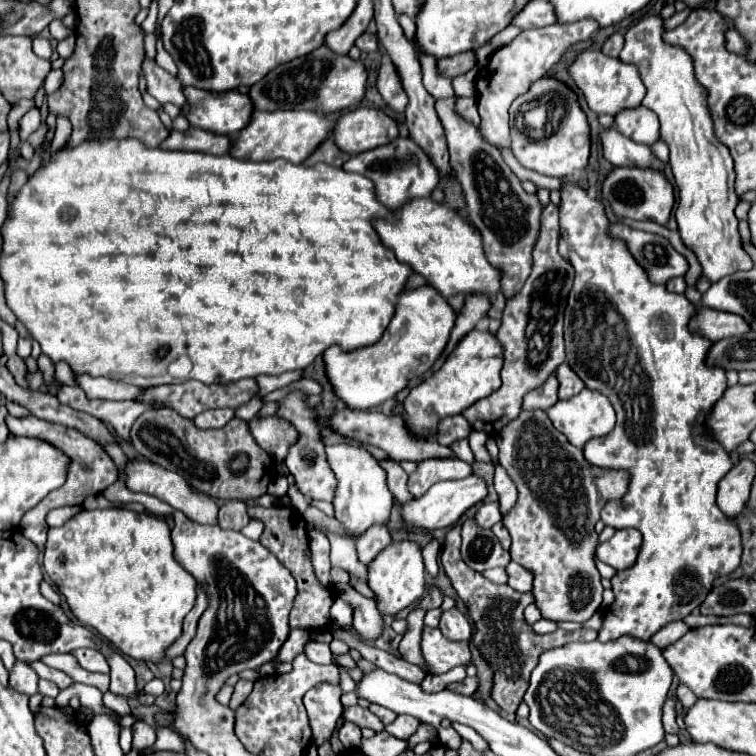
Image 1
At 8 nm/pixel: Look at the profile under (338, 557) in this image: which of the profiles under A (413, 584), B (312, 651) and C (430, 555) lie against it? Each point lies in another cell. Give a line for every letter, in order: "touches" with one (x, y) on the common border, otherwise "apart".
A: touches (367, 573)
B: apart
C: apart

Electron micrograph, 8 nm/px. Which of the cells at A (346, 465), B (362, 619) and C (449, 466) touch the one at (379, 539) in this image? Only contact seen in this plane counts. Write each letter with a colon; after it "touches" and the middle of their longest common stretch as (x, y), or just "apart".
A: touches (370, 526)
B: apart
C: apart

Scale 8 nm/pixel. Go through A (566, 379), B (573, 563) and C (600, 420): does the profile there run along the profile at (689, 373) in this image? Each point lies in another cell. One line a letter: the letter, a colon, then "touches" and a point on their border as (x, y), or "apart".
A: touches (575, 372)
B: touches (609, 468)
C: touches (612, 407)

